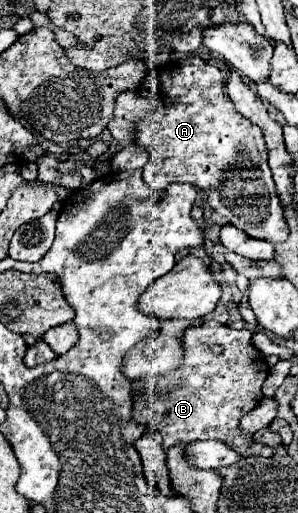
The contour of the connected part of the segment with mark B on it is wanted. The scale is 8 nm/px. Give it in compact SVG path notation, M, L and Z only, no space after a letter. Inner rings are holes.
M205 318L203 324L187 328L181 336L183 346L183 364L179 364L177 370L161 376L149 376L149 378L137 378L131 382L133 390L133 422L145 424L149 430L159 430L163 434L163 448L175 444L187 444L195 440L221 440L229 448L233 448L241 456L273 456L273 448L265 444L251 442L241 436L239 432L239 420L259 404L263 398L261 384L269 374L269 366L265 364L263 354L251 344L251 332L249 330L233 330L213 318ZM219 342L225 346L225 352L221 356L215 356L211 352L211 344Z

